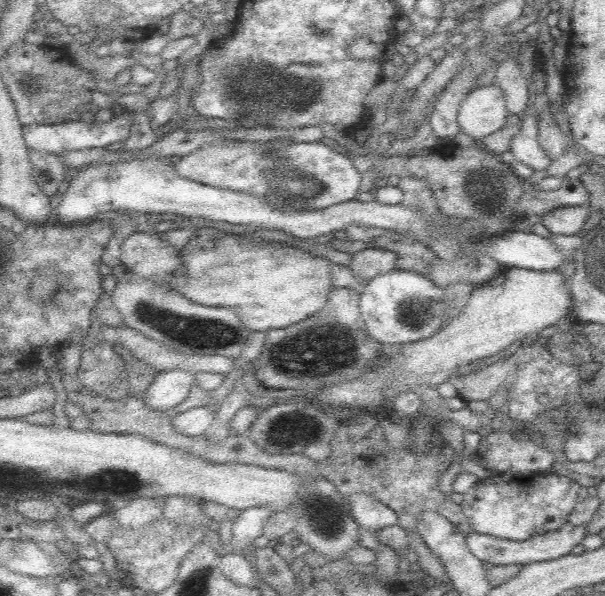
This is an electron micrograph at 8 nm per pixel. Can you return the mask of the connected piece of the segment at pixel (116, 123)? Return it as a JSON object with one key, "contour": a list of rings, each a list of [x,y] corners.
{"contour":[[[127,111],[120,117],[113,117],[111,121],[86,123],[77,117],[68,118],[66,122],[52,125],[27,125],[22,127],[22,134],[26,146],[30,150],[40,151],[41,153],[64,154],[68,151],[77,149],[89,149],[93,147],[107,147],[112,143],[124,142],[130,134],[133,115]]]}

